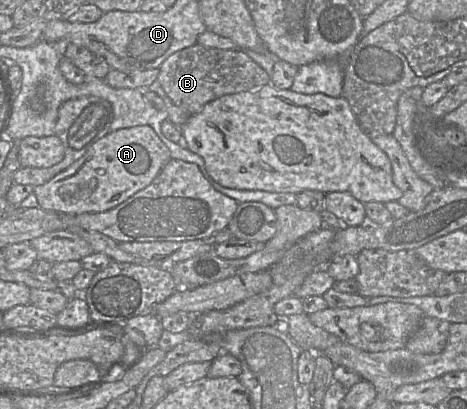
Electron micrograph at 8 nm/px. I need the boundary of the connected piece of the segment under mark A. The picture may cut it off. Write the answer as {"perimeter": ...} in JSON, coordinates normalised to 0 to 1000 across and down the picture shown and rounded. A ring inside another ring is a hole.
{"perimeter":[[[319,306],[236,320],[201,347],[184,374],[146,411],[120,425],[103,445],[75,455],[71,474],[81,489],[84,506],[96,516],[148,526],[223,518],[317,455],[364,389],[362,364]]]}

